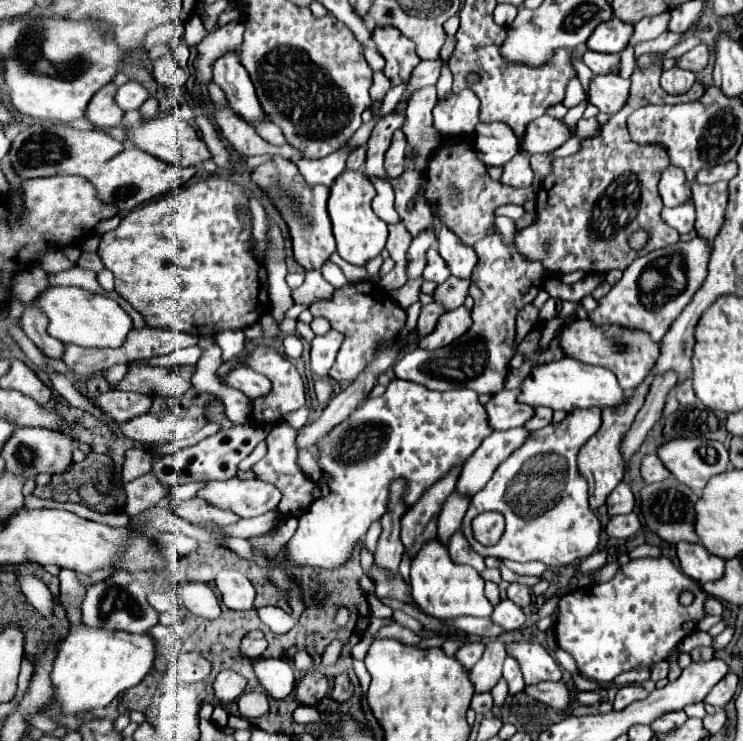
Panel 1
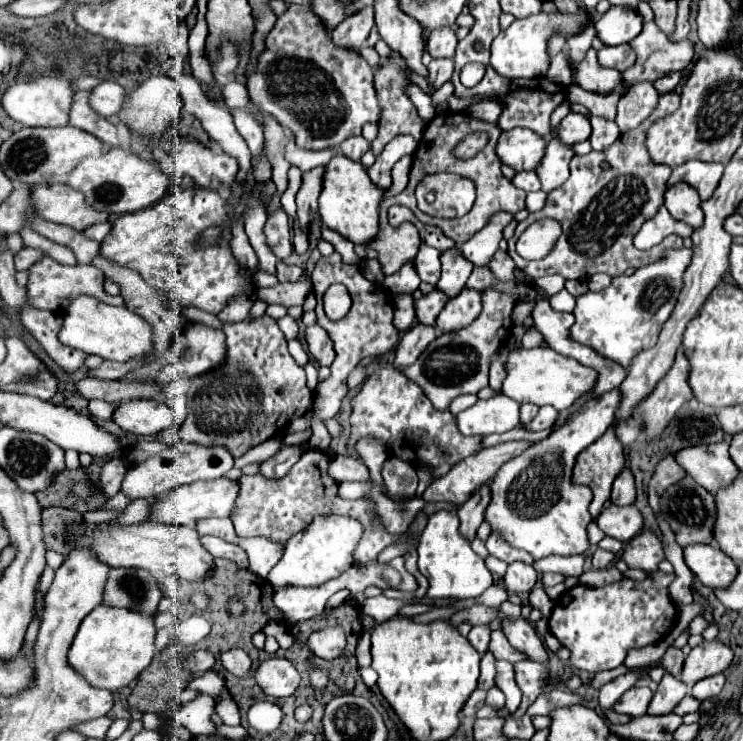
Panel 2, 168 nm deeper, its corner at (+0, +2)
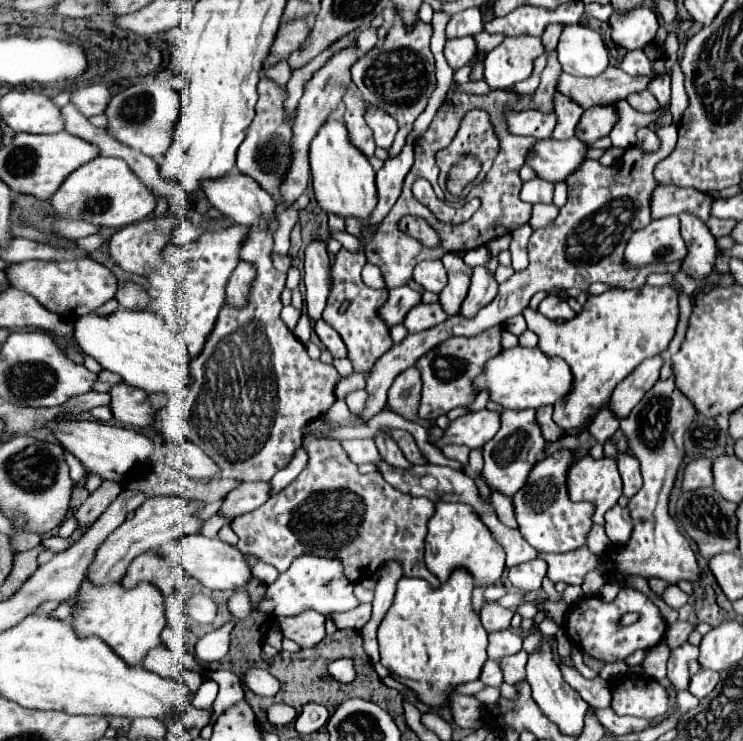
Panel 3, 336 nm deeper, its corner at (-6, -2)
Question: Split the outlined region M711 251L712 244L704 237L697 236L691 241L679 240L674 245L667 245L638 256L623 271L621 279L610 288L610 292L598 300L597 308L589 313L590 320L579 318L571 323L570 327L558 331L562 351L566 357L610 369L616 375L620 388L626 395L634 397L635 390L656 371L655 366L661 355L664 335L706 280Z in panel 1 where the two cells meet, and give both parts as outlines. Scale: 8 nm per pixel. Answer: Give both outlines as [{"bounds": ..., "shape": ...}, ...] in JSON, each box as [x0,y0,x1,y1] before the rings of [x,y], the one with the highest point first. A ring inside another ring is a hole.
[{"bounds":[589,236,712,344],"shape":[[[702,236],[691,241],[678,241],[638,256],[623,271],[621,279],[610,292],[598,300],[598,306],[589,313],[595,325],[618,324],[643,329],[652,340],[661,344],[664,335],[682,313],[708,274],[712,244]]]},{"bounds":[558,319,661,397],"shape":[[[578,319],[570,327],[558,331],[562,351],[566,357],[579,359],[582,363],[606,367],[616,375],[620,388],[626,395],[634,397],[635,390],[655,373],[661,355],[661,344],[652,340],[643,329],[618,324],[595,325],[591,320]]]}]

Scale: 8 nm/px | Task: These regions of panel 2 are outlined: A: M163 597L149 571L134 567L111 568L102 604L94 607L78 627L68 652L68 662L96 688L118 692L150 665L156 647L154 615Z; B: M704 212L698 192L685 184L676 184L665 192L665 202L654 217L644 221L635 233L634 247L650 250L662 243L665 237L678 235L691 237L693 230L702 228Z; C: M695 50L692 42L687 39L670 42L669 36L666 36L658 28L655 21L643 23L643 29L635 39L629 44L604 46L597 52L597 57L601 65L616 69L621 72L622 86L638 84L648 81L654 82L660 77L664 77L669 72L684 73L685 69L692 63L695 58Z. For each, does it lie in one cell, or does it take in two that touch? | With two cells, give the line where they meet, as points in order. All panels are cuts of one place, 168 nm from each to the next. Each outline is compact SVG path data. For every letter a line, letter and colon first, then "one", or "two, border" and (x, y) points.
A: two, border (102, 604), (129, 608), (139, 612), (146, 612), (153, 616)
B: two, border (663, 205), (675, 219), (687, 223), (693, 229)
C: two, border (629, 44), (635, 53), (636, 59), (633, 65), (621, 72)

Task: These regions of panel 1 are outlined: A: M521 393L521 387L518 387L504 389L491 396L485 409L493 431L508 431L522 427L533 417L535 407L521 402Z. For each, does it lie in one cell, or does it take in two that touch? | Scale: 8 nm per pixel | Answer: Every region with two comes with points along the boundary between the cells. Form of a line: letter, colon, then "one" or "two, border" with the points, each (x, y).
A: one

